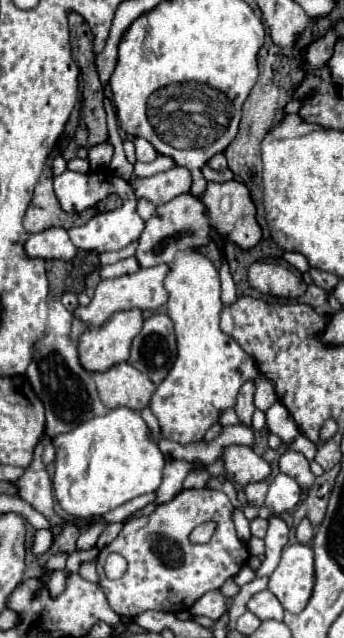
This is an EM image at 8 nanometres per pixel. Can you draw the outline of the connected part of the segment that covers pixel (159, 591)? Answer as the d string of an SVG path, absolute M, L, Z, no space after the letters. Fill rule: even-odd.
M208 487L184 489L172 501L158 505L152 515L124 523L120 535L100 551L96 561L100 587L104 589L110 607L122 617L136 617L148 609L182 613L188 611L204 593L220 589L226 579L236 577L248 563L250 553L236 535L232 509L230 499L222 491ZM204 521L216 521L218 529L208 545L192 545L188 535ZM108 553L120 553L128 561L128 571L116 581L104 575Z

